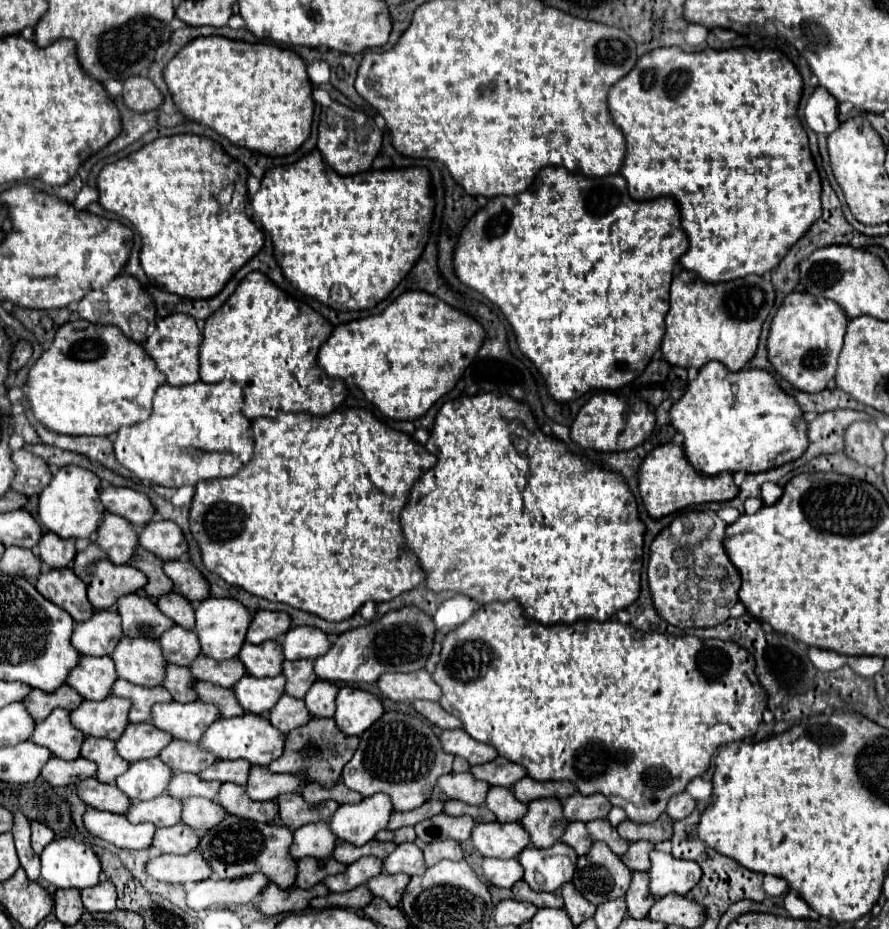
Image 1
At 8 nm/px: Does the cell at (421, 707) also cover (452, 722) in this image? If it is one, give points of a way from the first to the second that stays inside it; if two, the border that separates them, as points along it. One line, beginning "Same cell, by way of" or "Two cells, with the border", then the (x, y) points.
Same cell, by way of (437, 713)

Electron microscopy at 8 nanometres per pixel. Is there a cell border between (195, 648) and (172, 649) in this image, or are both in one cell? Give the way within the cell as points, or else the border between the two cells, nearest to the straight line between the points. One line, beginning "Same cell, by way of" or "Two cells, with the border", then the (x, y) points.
Same cell, by way of (179, 636)

